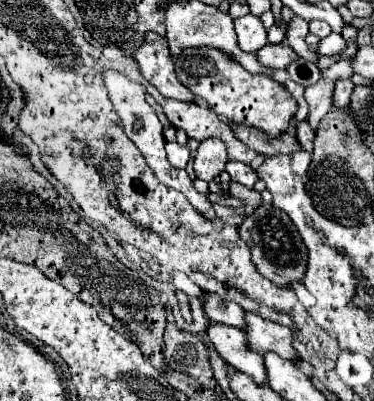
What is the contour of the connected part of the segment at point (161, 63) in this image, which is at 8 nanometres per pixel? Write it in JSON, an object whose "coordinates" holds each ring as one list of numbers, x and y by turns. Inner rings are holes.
{"coordinates":[[146,33,146,39,138,51,134,51,134,59,140,65,142,75,164,95,178,101,194,101,194,95,178,81,174,73,174,61,166,43,166,37]]}

